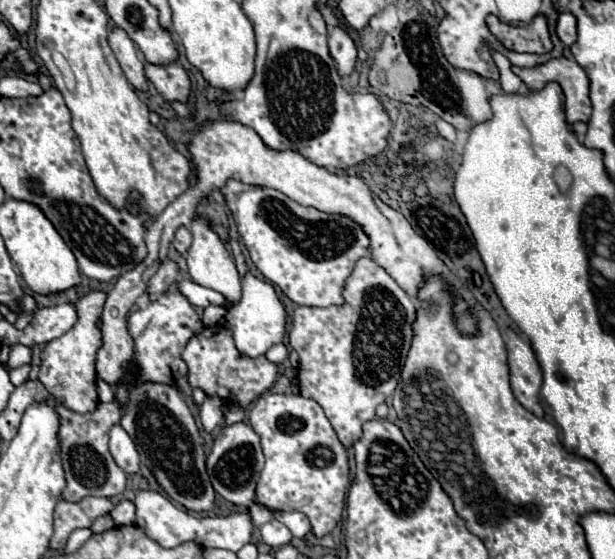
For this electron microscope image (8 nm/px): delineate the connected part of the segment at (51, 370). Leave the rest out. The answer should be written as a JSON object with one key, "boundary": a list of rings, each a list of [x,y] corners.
{"boundary":[[[92,291],[84,295],[78,303],[78,321],[76,325],[64,333],[62,337],[46,343],[42,349],[42,365],[38,373],[38,381],[46,387],[50,395],[64,403],[64,407],[74,409],[76,413],[88,413],[98,407],[98,393],[96,393],[96,351],[102,347],[102,335],[96,327],[96,321],[102,313],[106,295],[102,291]]]}

